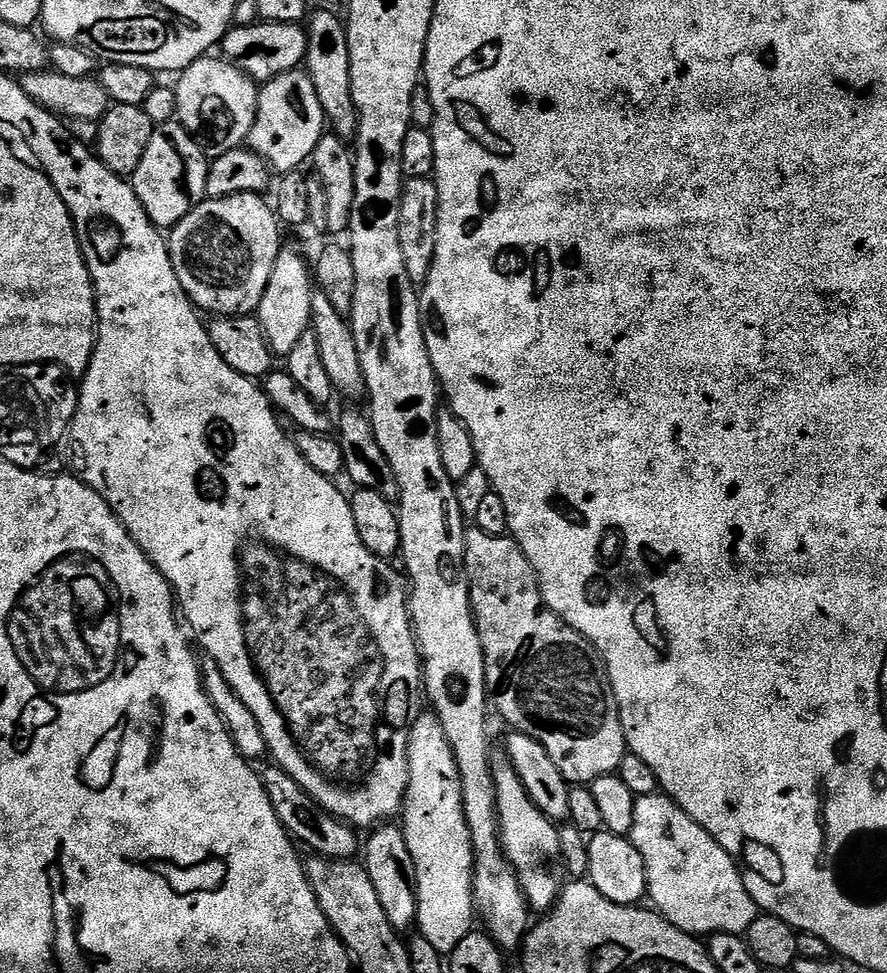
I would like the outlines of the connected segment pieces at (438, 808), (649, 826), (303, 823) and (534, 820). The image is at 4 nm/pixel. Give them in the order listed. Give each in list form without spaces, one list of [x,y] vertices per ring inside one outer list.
[[[421,714],[412,725],[402,829],[417,870],[416,924],[419,935],[441,954],[450,954],[462,938],[474,931],[472,873],[476,855],[472,853],[472,835],[464,813],[464,787],[456,755],[435,714]]]
[[[667,794],[636,797],[630,839],[644,859],[647,895],[656,903],[655,911],[675,928],[697,938],[718,932],[747,933],[758,909],[746,890],[737,861],[692,816],[685,814],[675,800]]]
[[[269,766],[268,769],[263,769],[262,779],[266,794],[274,806],[274,814],[278,814],[284,827],[301,845],[309,844],[316,851],[313,853],[329,860],[351,860],[361,851],[362,840],[361,837],[356,837],[357,829],[348,821],[339,820],[337,816],[327,812],[306,790],[302,790],[302,786],[298,786],[298,782],[294,782],[294,778],[290,778],[290,774],[286,774],[281,768]]]
[[[507,755],[491,761],[492,780],[496,783],[496,818],[500,821],[500,845],[504,847],[508,861],[520,877],[520,888],[527,897],[531,911],[544,914],[560,898],[562,883],[548,869],[548,859],[560,856],[560,828],[544,816],[542,810],[531,800],[522,778],[509,763]]]

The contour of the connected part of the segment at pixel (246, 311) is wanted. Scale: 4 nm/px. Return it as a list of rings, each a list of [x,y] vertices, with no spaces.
[[[255,192],[205,198],[167,233],[178,282],[197,309],[216,316],[247,316],[259,309],[282,247],[282,225],[264,198]]]

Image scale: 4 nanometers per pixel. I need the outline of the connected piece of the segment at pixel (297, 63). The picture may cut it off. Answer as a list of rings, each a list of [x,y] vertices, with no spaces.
[[[270,20],[257,22],[245,28],[229,28],[222,41],[222,56],[252,80],[267,82],[287,72],[297,71],[304,63],[307,45],[308,33],[300,24],[283,24]]]

